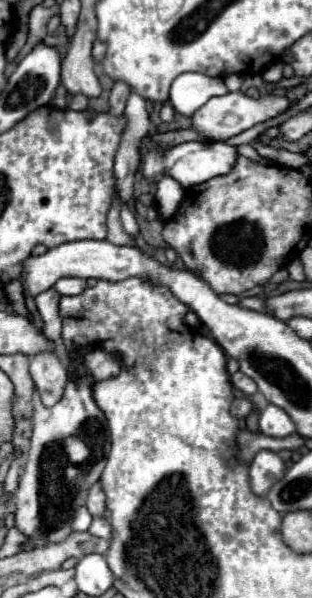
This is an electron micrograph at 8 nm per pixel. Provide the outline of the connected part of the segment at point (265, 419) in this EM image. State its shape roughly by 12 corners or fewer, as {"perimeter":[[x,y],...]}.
{"perimeter":[[266,405],[260,431],[268,437],[288,437],[296,427],[284,409]]}

